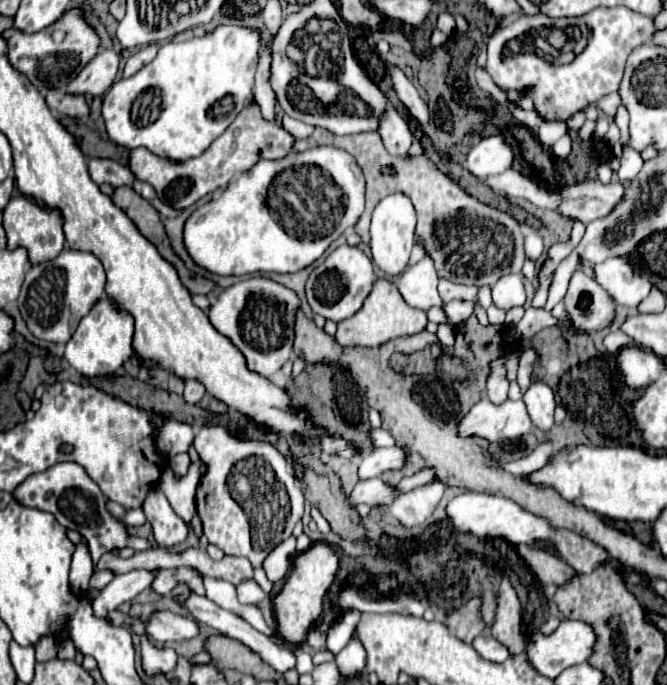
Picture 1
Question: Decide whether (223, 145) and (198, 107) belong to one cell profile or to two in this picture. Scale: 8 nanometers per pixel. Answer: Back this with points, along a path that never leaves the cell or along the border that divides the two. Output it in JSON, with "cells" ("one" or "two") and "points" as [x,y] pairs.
{"cells":"two","points":[[198,157],[208,150],[212,142],[226,131],[226,128],[232,124],[237,116]]}

